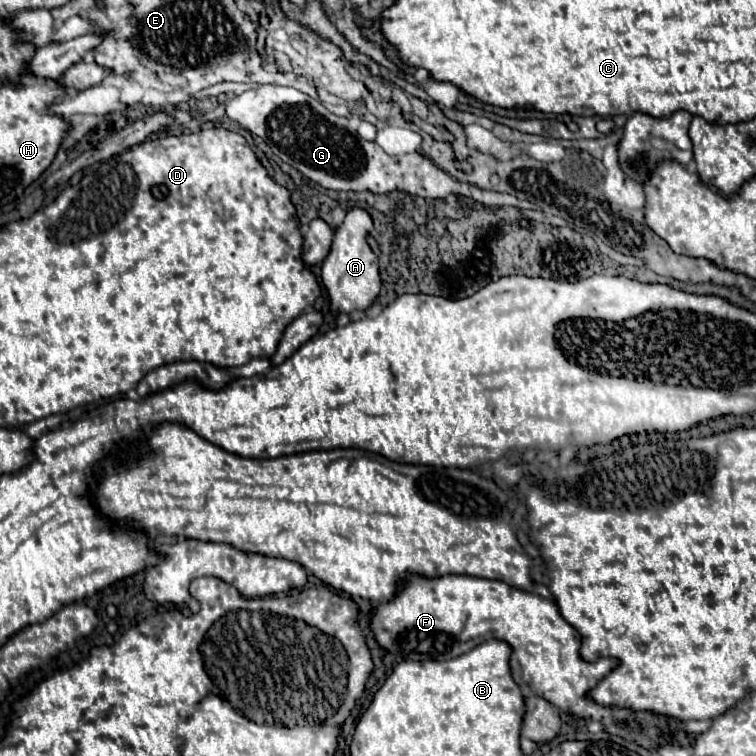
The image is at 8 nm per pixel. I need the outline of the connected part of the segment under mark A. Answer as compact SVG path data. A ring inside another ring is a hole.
M364 209L348 211L342 227L334 235L330 255L322 263L322 283L330 297L332 315L340 313L350 315L354 311L366 311L380 295L382 279L380 279L378 257L372 253L370 245L366 243L366 233L370 231L370 225L372 225L370 215Z

